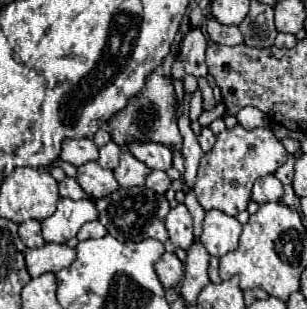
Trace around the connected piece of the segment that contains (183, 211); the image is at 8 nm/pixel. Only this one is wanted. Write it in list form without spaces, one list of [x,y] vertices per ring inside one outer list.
[[[178,204],[176,208],[172,208],[166,216],[166,228],[168,228],[168,234],[170,234],[170,242],[176,246],[176,248],[182,248],[182,250],[188,250],[192,246],[192,216],[188,212],[188,208],[184,204]]]

